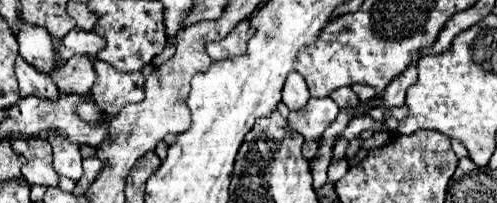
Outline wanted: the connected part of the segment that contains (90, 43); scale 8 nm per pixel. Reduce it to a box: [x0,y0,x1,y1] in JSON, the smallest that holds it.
[57,28,105,60]

